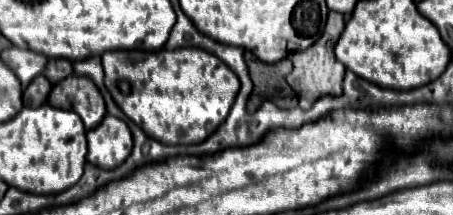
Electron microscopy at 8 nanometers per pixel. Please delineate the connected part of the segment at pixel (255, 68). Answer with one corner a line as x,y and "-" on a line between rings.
256,58
248,60
250,78
254,82
254,92
248,100
250,108
258,108
264,100
272,100
278,108
296,108
298,96
288,86
286,76
292,72
292,62
282,60
278,64
264,64

